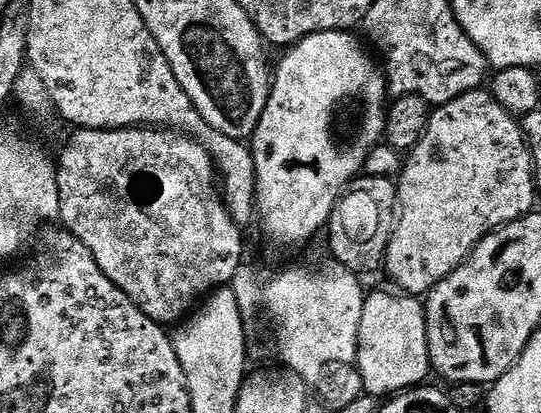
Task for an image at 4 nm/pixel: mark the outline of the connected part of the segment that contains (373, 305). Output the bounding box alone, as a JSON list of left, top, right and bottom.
[354,292,433,397]

